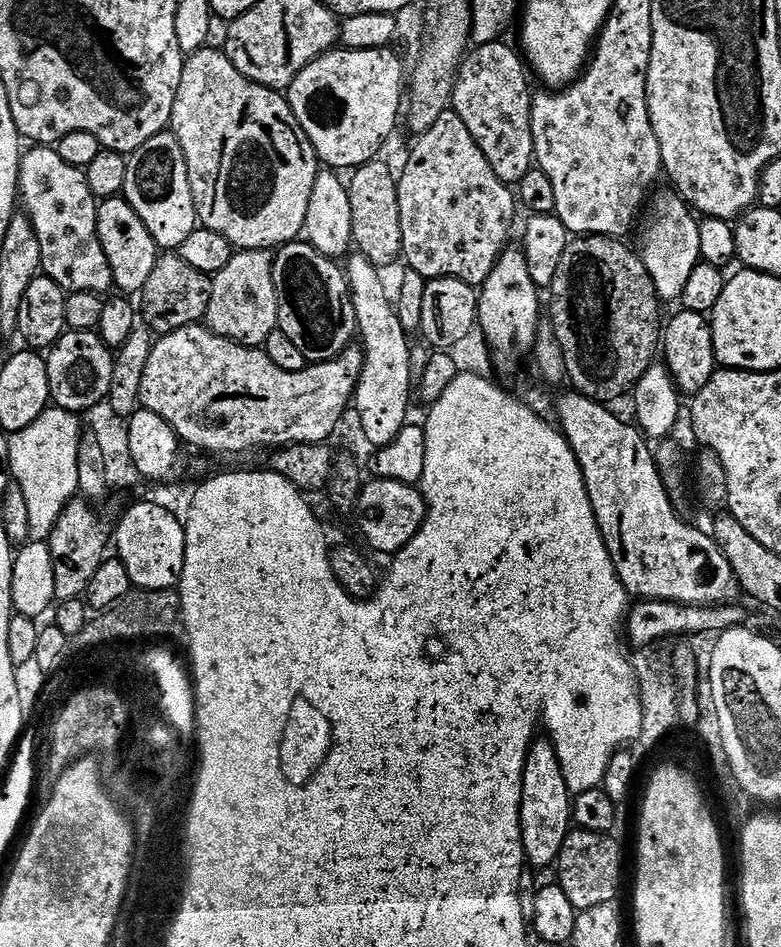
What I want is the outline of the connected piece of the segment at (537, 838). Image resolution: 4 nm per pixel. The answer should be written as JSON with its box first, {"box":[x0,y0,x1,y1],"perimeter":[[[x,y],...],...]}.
{"box":[528,730,574,869],"perimeter":[[[544,730],[532,742],[528,771],[528,853],[533,869],[548,868],[560,858],[566,838],[573,827],[574,798],[560,765],[561,753],[556,751],[552,733]]]}

